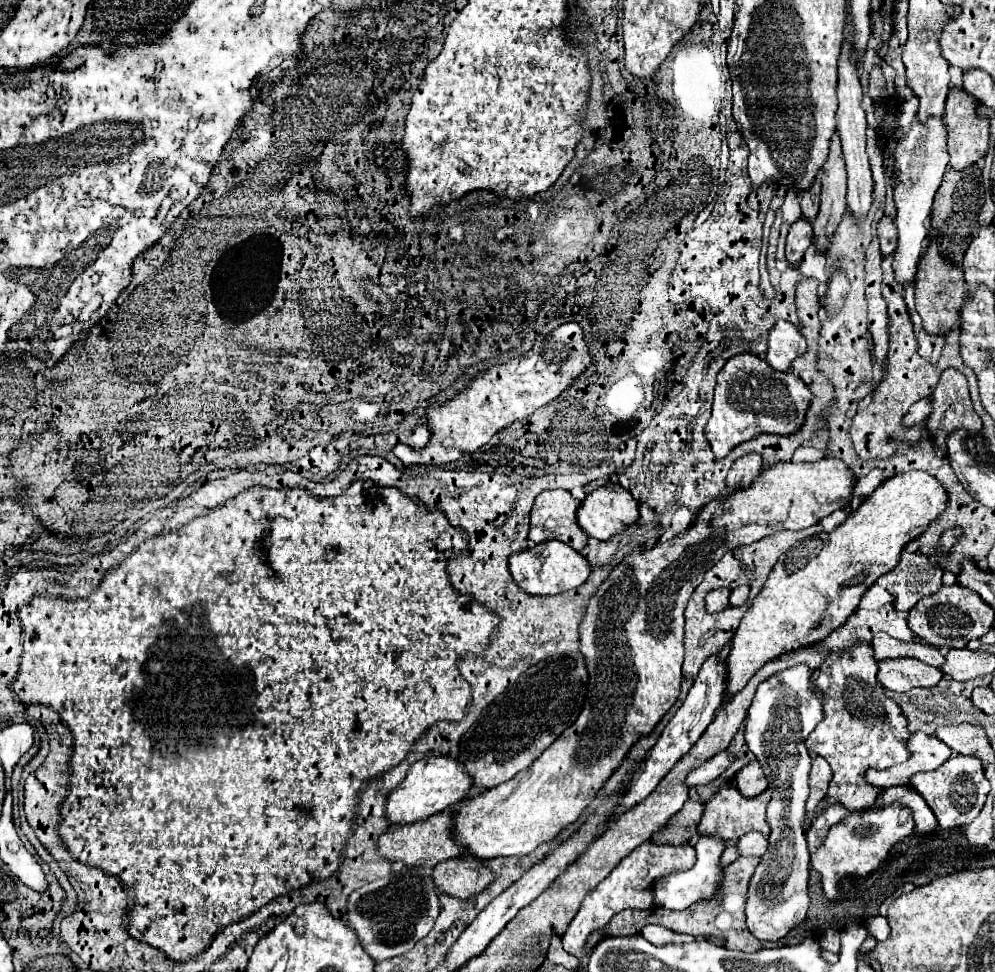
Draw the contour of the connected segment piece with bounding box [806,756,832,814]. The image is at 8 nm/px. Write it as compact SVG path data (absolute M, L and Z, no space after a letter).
M816 756L810 768L810 798L806 802L806 814L810 814L820 804L820 800L826 796L830 780L832 780L832 772L828 768L828 762Z

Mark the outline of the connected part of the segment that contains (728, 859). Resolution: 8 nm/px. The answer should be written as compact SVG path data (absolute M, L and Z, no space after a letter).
M737 839L729 840L728 842L732 842L727 845L726 850L724 850L722 854L722 858L720 859L720 863L722 867L726 867L727 865L736 861L740 854L737 849Z

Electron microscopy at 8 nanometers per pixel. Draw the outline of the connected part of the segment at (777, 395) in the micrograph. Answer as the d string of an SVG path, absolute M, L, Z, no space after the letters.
M736 354L732 356L726 366L718 372L718 382L716 382L716 390L714 390L714 406L712 406L712 416L706 422L706 438L710 440L712 452L716 458L726 458L732 448L736 448L742 442L748 442L760 434L780 434L780 436L788 436L788 434L796 434L806 420L806 410L812 402L814 394L810 392L810 388L792 372L776 372L774 368L770 368L766 364L764 358L756 356L756 354Z

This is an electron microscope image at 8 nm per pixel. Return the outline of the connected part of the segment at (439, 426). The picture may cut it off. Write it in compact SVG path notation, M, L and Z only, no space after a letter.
M566 322L560 328L552 330L546 338L536 340L534 348L526 356L490 368L454 400L446 402L440 408L430 408L426 412L430 422L428 428L432 430L428 446L414 450L410 446L398 444L394 448L394 454L402 460L404 466L446 466L450 462L456 462L462 454L476 452L478 448L488 444L496 432L556 400L562 390L570 388L592 362L594 360L588 354L582 326L578 322Z

